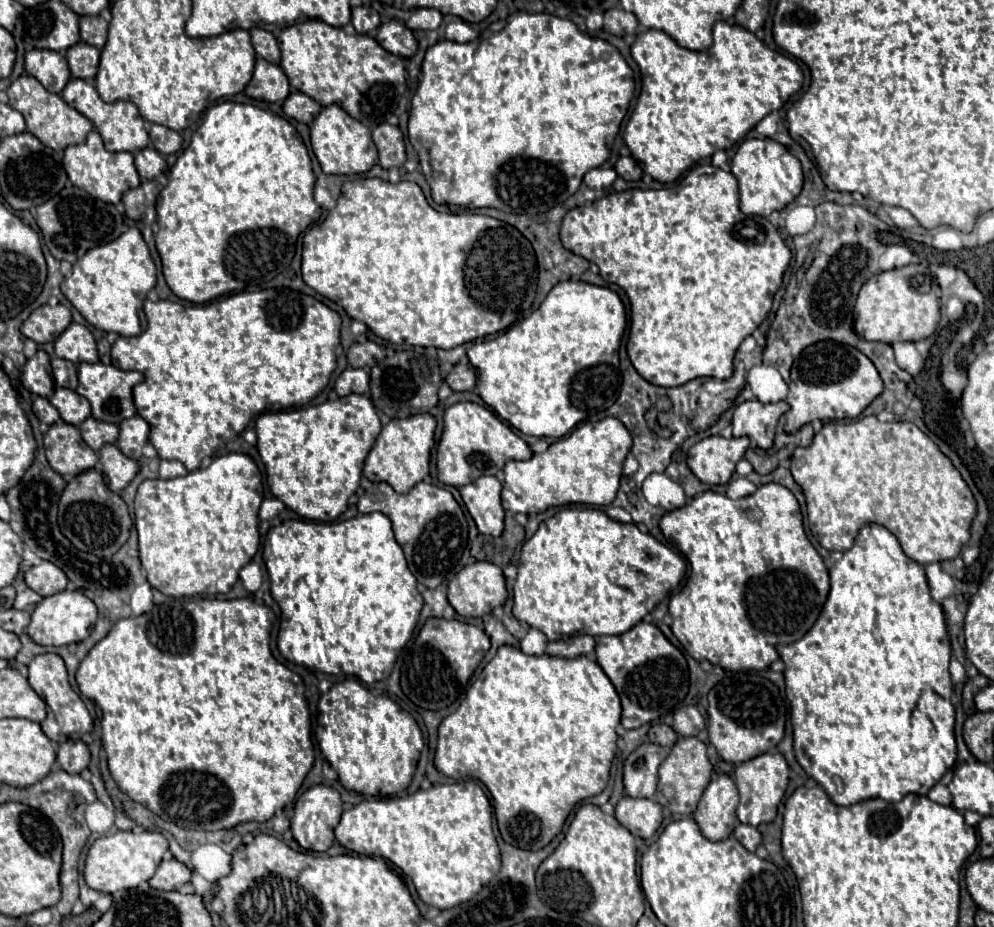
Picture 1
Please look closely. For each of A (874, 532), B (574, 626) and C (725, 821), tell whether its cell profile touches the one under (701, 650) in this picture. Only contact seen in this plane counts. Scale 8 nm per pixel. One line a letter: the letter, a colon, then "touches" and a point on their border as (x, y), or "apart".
A: touches (814, 620)
B: touches (682, 556)
C: apart

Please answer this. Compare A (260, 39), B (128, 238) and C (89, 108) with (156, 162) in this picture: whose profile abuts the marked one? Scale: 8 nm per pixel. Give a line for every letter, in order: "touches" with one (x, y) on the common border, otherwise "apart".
A: apart
B: apart
C: touches (141, 149)

